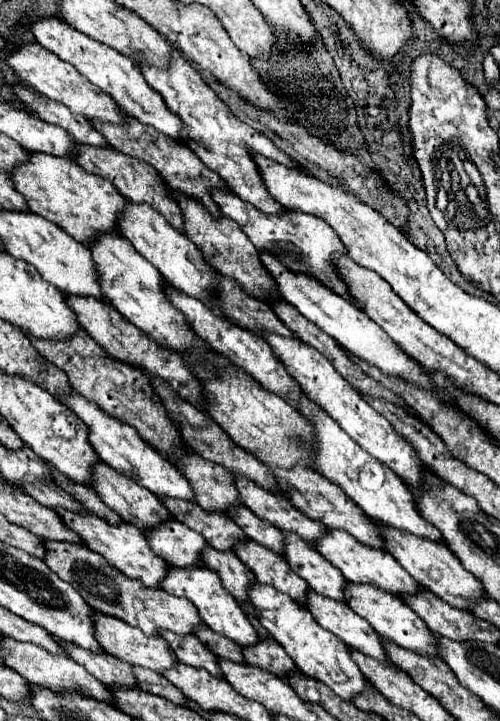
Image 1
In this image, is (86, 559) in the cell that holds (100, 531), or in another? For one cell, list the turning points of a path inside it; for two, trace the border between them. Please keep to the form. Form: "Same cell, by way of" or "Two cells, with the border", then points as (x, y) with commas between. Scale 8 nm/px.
Two cells, with the border (84, 545), (90, 548), (90, 550), (102, 554), (122, 574), (141, 580), (144, 586), (147, 586), (149, 589), (161, 589)

